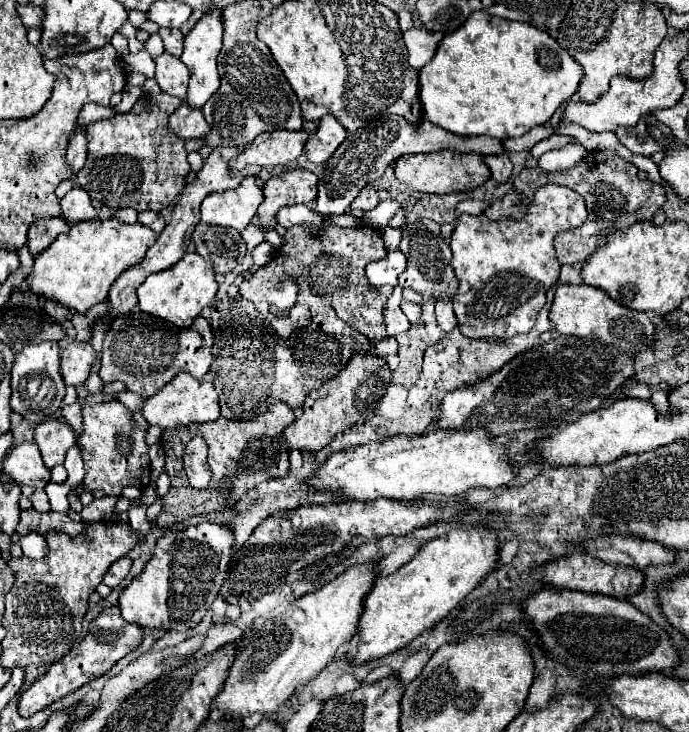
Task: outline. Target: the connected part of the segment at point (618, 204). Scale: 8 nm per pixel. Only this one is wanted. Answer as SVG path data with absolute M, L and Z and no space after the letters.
M591 151L579 165L575 165L573 169L567 169L567 171L545 173L539 167L525 167L519 173L519 177L515 177L513 191L529 193L529 197L533 197L537 187L555 183L555 185L569 187L585 197L587 209L589 209L587 221L581 227L563 231L555 237L555 251L557 251L559 263L573 265L573 263L585 261L601 245L605 245L611 231L621 231L635 223L651 221L653 213L663 207L663 203L667 201L663 187L653 181L641 181L637 177L637 171L639 169L633 163L627 163L625 159L617 157L613 151Z

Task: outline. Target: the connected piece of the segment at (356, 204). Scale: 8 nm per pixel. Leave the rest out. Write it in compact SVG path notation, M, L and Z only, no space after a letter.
M363 187L359 191L359 195L351 203L351 209L363 209L363 211L371 211L373 207L377 207L379 203L379 195L373 187Z

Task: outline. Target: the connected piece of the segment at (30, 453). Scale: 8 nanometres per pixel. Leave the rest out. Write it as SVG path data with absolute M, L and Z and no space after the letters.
M35 443L13 447L3 459L3 473L13 477L19 485L29 485L33 489L41 489L49 481L49 469L43 465Z

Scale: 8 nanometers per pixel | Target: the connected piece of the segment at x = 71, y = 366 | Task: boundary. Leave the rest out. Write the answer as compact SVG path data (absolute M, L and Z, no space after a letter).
M83 341L67 343L61 353L63 381L73 387L85 383L91 373L91 367L95 363L95 357L97 357L97 353L91 347L91 343L83 343Z

